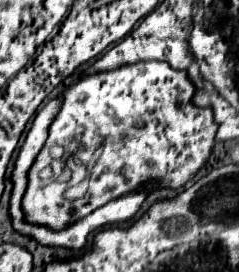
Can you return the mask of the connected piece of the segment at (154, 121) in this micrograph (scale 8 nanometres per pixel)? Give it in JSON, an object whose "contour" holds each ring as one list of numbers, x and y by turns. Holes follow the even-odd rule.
{"contour":[[156,60,80,76,78,82,60,94,62,106,28,172,28,188,22,198,24,220,64,230,106,202,130,194,146,182,156,182,160,188,182,188,208,162,218,130,212,108,196,106,192,102,194,94,196,86,186,70,174,70,170,64],[74,126,88,126,88,132,74,134],[78,140,92,140,88,148,90,156,82,164,70,156,70,144],[66,168,70,170,70,178,62,180],[86,180,84,194,70,192]]}

